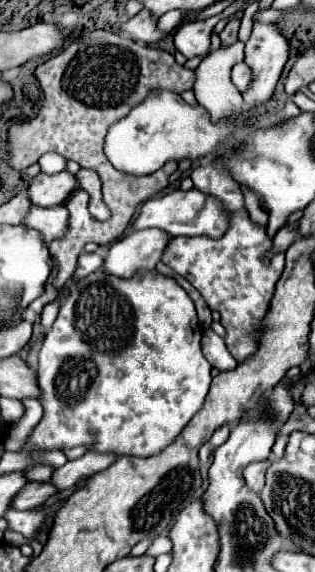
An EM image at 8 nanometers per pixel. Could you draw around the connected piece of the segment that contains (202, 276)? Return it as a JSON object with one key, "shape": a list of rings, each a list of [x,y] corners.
{"shape":[[[218,164],[198,166],[192,170],[190,178],[196,190],[220,200],[222,208],[228,212],[230,226],[220,238],[170,238],[162,262],[184,276],[202,294],[210,310],[220,312],[220,324],[226,328],[226,346],[238,362],[244,362],[258,350],[260,332],[264,332],[262,320],[268,314],[276,282],[284,270],[284,252],[276,252],[264,262],[264,256],[272,250],[272,238],[266,234],[266,226],[250,220],[240,186],[234,184],[228,172]]]}

